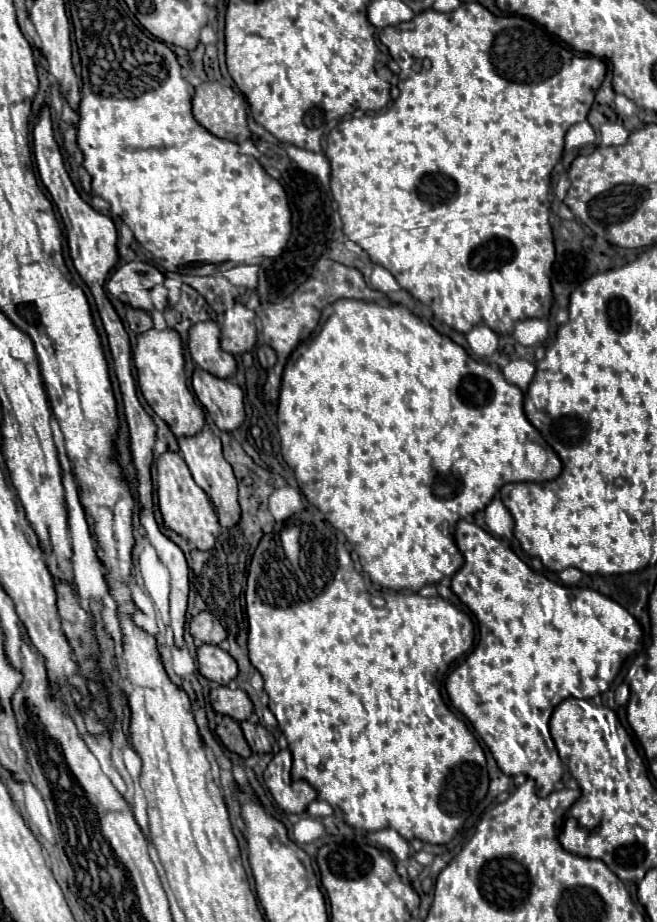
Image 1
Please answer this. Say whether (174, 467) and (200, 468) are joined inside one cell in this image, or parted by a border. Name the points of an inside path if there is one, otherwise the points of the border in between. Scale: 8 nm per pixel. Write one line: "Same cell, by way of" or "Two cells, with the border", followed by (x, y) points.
Two cells, with the border (179, 453), (187, 463), (195, 484), (202, 488), (210, 498), (223, 532)

